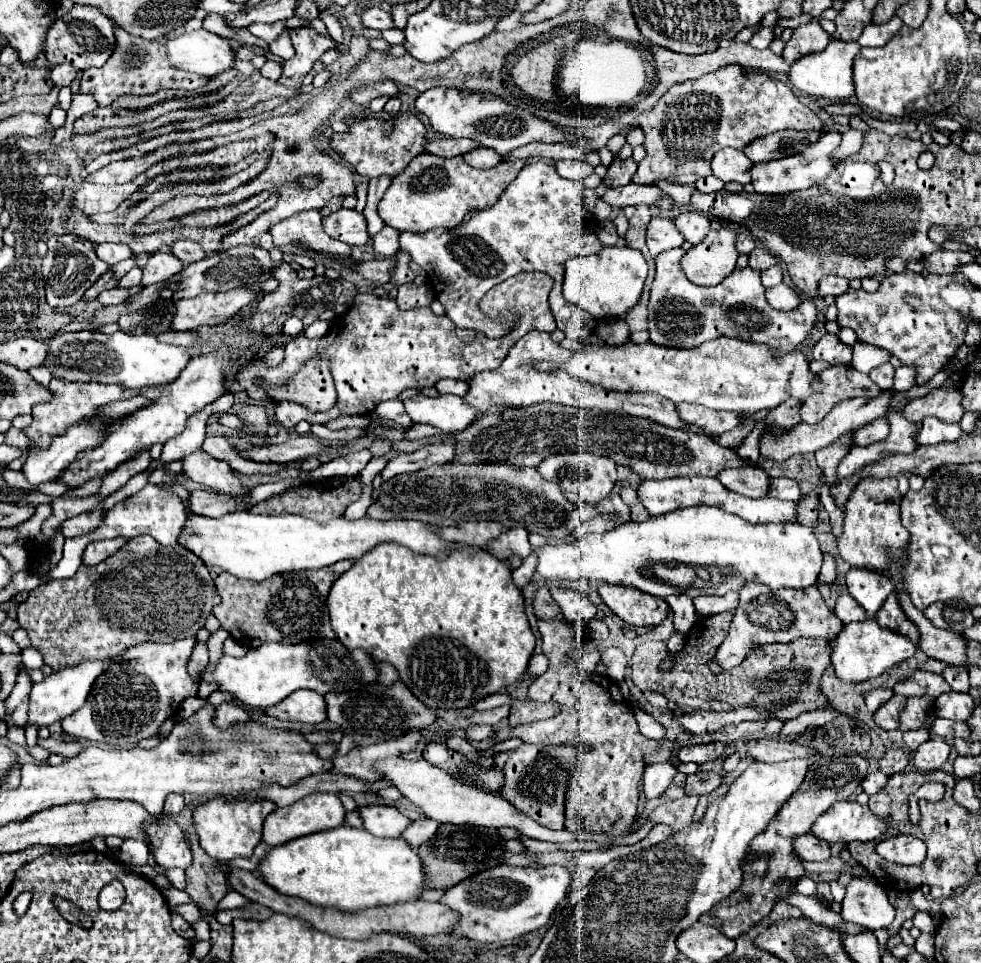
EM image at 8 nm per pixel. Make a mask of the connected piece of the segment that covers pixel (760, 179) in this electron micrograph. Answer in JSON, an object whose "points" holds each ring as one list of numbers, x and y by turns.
{"points":[[827,132,827,134,823,134,823,138,817,144,807,148,807,152,803,152,801,156,787,156,787,158,779,158,779,160,767,160,767,162,753,164,753,170,751,170,753,188,761,194,789,194,793,190,803,190,803,188,815,186,817,182,827,178,829,172,835,168,835,162,829,158,829,154,833,148,839,146,839,142,841,142,841,134]]}

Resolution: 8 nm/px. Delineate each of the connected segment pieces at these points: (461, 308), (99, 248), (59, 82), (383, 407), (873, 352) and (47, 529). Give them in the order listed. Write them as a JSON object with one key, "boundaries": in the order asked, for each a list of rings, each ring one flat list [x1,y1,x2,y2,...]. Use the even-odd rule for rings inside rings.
{"boundaries":[[[529,162,523,166,519,176,509,184,495,206,471,212,465,220,453,228,437,228,423,234,401,232,399,250,409,254,433,280,439,280,435,294,445,306,447,316,459,328,473,328,479,332,489,332,489,336,501,336,507,328,491,330,485,314,479,310,479,300,497,284,521,272,545,272,553,278,553,290,549,294,549,306,555,316,557,328,571,340,587,338,595,328,595,318,577,308,577,304,567,304,561,296,565,262,573,256,597,254,603,246,597,244,597,234,593,224,587,222,587,212,581,202,585,190,583,182,561,178,553,162]],[[97,244,95,252,109,266,115,266,117,262,127,260,129,256,133,256,133,252,125,244]],[[61,64,61,66,55,66,55,68,51,70,49,78,51,78,53,86,63,88,63,86,71,86,71,82,77,78,77,72,79,72,79,70,75,70,75,68,69,66,69,64]],[[389,400,389,402,379,404,375,408,375,414,385,418,385,420,393,420,393,422,397,422,403,428,411,428,413,426,413,420,409,420,409,414,405,412,401,400]],[[855,342,853,346,853,362,851,366,859,372,869,372,871,368,883,364,889,360,891,354,887,354,885,350,877,348,877,346,871,346,871,344,863,344,863,342]],[[59,496,59,498,53,498,51,502,51,508,53,508,53,514,43,522,43,534,47,534,47,538,53,536,53,528,57,528,63,520,67,518,73,518,73,516,79,516,83,512,91,512,95,506,101,506,109,496,85,496,85,498,71,498,71,496]]]}

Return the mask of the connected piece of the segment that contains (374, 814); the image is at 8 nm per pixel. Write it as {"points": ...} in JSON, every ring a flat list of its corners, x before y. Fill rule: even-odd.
{"points":[[365,806,359,808,359,814,363,828,381,838,401,838,401,832,411,824,411,820,393,806]]}

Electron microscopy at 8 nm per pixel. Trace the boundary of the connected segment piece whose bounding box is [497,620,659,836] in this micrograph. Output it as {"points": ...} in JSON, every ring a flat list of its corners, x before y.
{"points":[[539,620,539,632,543,640,543,654,549,658,549,668,529,686,529,698,541,702,559,702,561,712,549,720,531,722,517,728,501,728,497,732,497,740,521,738,527,744,537,746,571,742,591,748,587,754,579,756,577,770,571,776,565,828,577,834,591,832,627,836,629,826,637,816,639,784,645,770,643,756,657,752,659,744,639,732,633,712,623,700,617,682,579,670,573,658,567,656,585,642,585,634,581,634,575,624,561,620]]}

